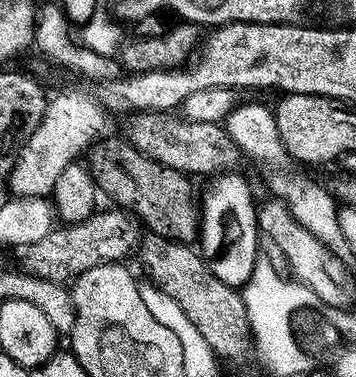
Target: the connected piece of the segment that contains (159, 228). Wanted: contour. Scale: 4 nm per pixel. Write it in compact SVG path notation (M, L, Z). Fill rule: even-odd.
M101 140L90 150L90 168L99 192L109 193L117 206L133 205L135 216L147 228L149 225L153 234L167 235L174 241L195 242L200 235L201 198L192 186L193 178L150 159L144 153L137 153L127 140L112 140Z

